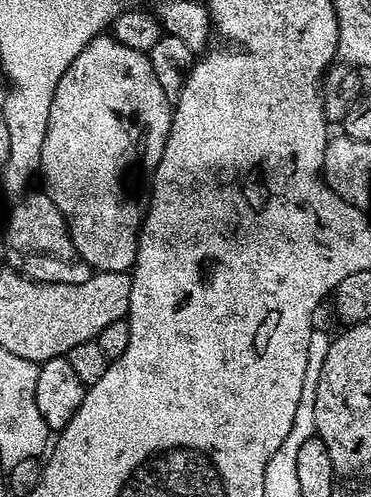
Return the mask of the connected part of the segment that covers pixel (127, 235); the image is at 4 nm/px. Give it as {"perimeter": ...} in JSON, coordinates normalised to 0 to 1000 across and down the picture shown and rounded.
{"perimeter":[[[272,70],[240,82],[221,95],[221,103],[178,135],[178,143],[156,159],[156,175],[146,183],[146,199],[135,207],[135,239],[124,264],[124,288],[113,288],[113,320],[105,346],[119,348],[124,386],[140,398],[156,419],[173,423],[173,435],[183,449],[183,473],[194,481],[194,501],[213,523],[226,525],[264,549],[345,549],[358,527],[367,525],[367,479],[377,475],[377,447],[383,443],[380,414],[367,414],[367,404],[342,388],[356,364],[377,364],[402,354],[410,342],[437,320],[437,304],[447,296],[453,266],[464,260],[466,205],[447,199],[426,159],[415,159],[415,135],[404,135],[396,105],[377,105],[334,93],[302,70]]]}

